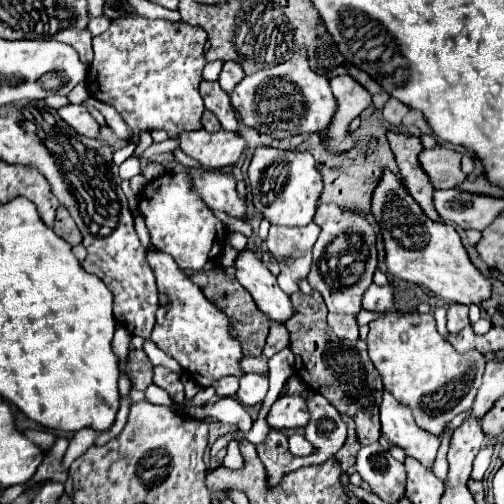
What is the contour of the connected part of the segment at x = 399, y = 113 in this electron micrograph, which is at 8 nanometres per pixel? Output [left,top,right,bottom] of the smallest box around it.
[382,97,410,127]

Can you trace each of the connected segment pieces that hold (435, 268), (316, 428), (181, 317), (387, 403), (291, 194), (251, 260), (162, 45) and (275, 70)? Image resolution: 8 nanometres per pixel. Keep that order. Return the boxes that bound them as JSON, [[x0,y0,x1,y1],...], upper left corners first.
[[372,169,490,305],[258,393,346,485],[146,249,242,387],[380,391,440,467],[248,147,324,227],[234,249,294,323],[86,14,206,143],[230,49,338,139]]

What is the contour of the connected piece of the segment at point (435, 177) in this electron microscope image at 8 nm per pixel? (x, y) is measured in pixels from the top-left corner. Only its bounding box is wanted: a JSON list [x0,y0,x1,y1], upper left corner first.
[420,145,466,189]

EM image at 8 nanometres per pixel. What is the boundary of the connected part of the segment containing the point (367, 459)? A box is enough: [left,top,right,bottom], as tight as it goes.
[356,443,404,503]

